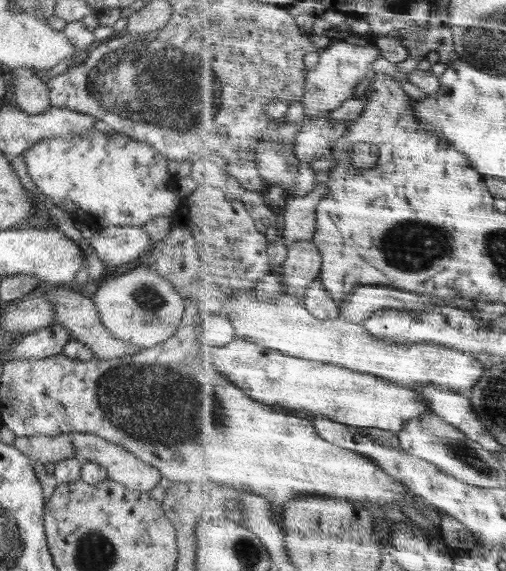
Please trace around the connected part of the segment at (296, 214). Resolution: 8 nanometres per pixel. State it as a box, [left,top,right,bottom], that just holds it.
[281,182,329,247]

